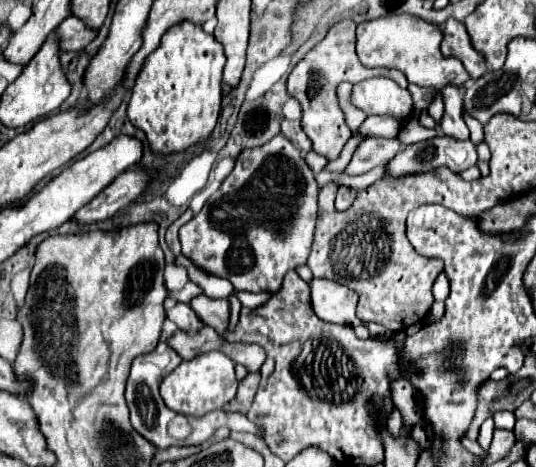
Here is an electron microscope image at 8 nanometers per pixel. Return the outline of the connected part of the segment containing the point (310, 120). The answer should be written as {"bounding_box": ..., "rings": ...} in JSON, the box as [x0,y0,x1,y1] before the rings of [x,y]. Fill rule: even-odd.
{"bounding_box":[286,19,408,159],"rings":[[[344,19],[330,27],[328,35],[306,53],[306,57],[292,69],[286,81],[288,93],[300,101],[302,105],[302,129],[310,137],[314,151],[326,159],[336,159],[344,147],[344,143],[352,137],[352,131],[344,123],[344,115],[336,103],[336,85],[342,81],[360,83],[370,77],[390,77],[400,87],[408,87],[408,79],[402,71],[396,69],[368,69],[358,61],[358,55],[354,51],[356,43],[356,23],[350,19]]]}

